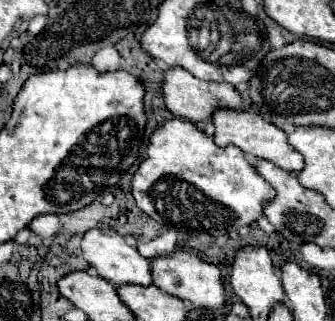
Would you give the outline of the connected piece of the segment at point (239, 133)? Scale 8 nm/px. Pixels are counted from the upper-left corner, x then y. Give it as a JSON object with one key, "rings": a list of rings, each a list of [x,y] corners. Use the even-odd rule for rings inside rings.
{"rings":[[[216,110],[216,116],[212,116],[212,124],[216,126],[216,134],[214,134],[214,142],[218,146],[238,146],[242,152],[256,156],[256,158],[264,158],[274,162],[276,166],[284,168],[286,172],[300,172],[304,168],[304,158],[298,150],[294,150],[288,144],[286,132],[280,130],[278,126],[266,122],[260,114],[254,112],[236,112],[236,110]]]}

